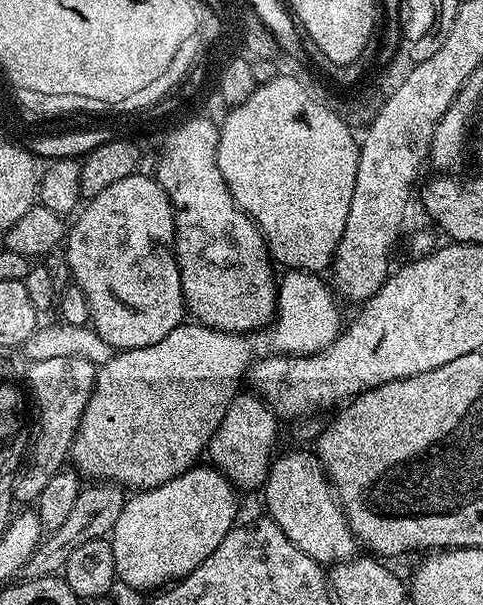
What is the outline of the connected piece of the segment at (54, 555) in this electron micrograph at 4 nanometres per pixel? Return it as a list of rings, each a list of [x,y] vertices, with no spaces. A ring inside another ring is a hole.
[[[91,483],[80,488],[77,495],[77,504],[72,508],[71,514],[57,527],[57,531],[47,533],[40,540],[39,548],[29,559],[25,559],[21,570],[22,580],[45,579],[62,574],[67,566],[69,555],[81,547],[81,543],[89,543],[93,539],[104,539],[110,534],[112,527],[117,523],[117,515],[121,515],[125,493],[120,486],[114,483]]]

